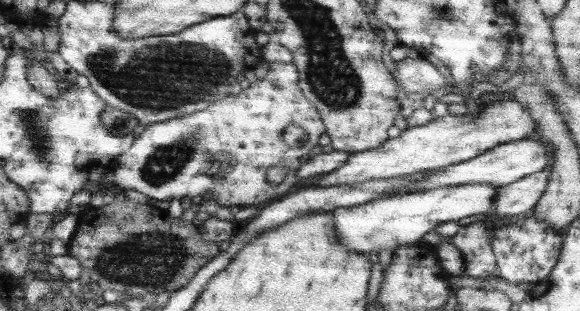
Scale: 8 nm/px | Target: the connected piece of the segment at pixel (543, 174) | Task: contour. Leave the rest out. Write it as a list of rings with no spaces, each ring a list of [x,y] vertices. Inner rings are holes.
[[[547,168],[495,189],[492,212],[496,217],[529,215],[542,196],[550,171]]]

